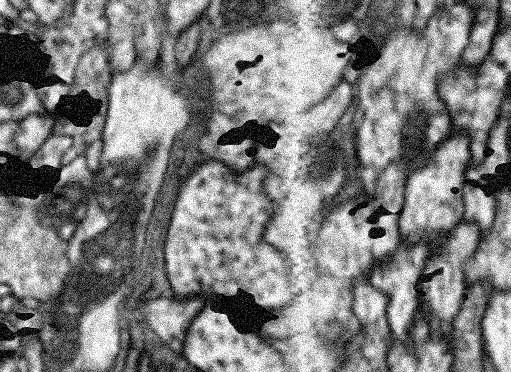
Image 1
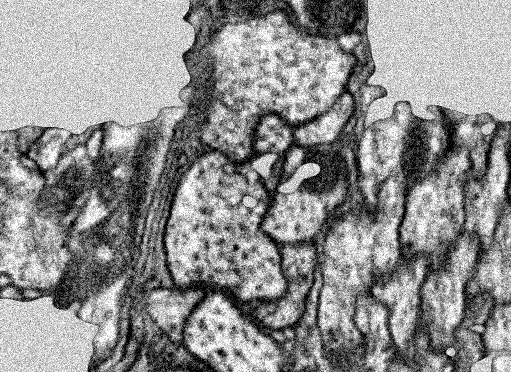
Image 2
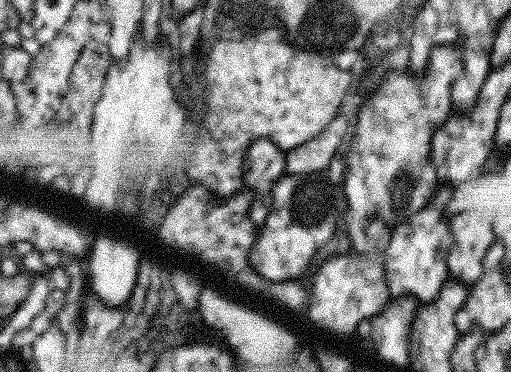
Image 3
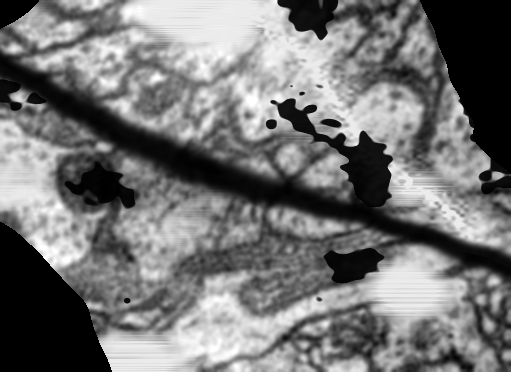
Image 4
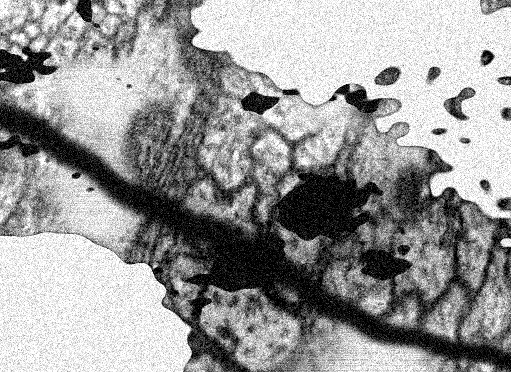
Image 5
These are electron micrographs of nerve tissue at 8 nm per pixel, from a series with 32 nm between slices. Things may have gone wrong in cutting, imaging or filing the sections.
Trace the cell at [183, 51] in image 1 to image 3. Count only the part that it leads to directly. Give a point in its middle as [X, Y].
[190, 26]

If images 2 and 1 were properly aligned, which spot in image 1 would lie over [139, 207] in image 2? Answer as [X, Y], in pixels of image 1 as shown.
[140, 217]

